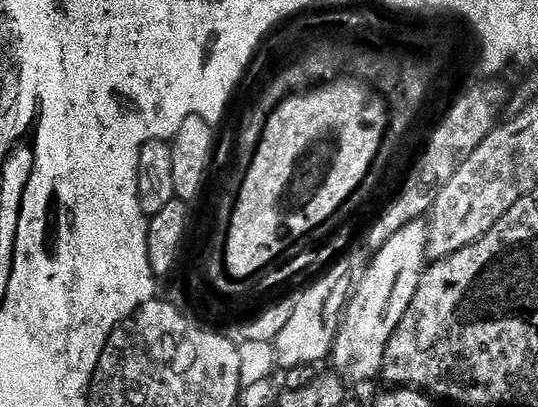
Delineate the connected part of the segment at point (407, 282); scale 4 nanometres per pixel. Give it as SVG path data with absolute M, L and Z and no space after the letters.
M425 219L415 220L414 222L407 223L406 226L402 226L401 230L398 230L397 234L392 234L388 240L383 244L383 247L377 252L376 255L367 263L365 267L365 274L361 275L355 290L353 291L352 296L349 297L349 301L345 307L345 314L343 321L341 321L340 328L336 332L335 342L332 344L332 354L330 357L331 363L334 362L333 369L347 381L354 382L366 382L374 377L376 379L379 377L379 374L383 371L384 365L384 356L386 346L389 344L390 338L394 334L394 330L397 329L399 322L401 322L402 317L406 314L406 310L409 309L410 302L414 298L414 294L417 293L417 288L421 284L421 278L424 277L424 270L428 265L428 224Z

